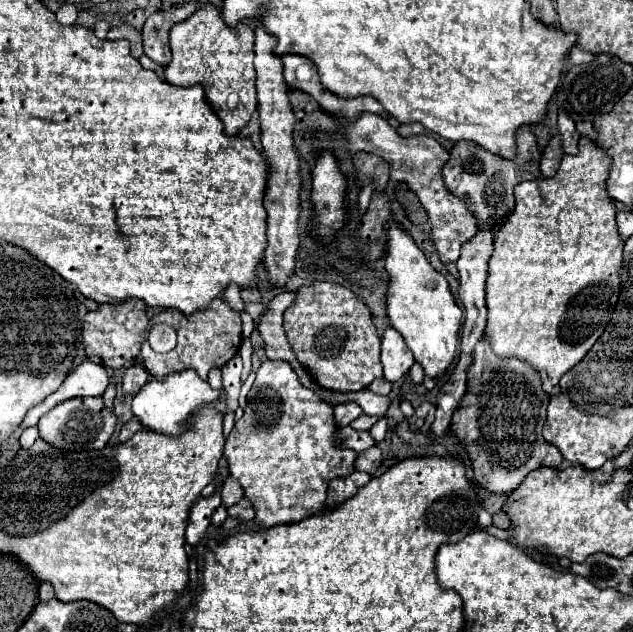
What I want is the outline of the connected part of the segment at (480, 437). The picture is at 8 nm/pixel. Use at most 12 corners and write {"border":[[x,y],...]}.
{"border":[[473,351],[451,433],[475,481],[511,493],[557,469],[549,395],[519,359]]}

